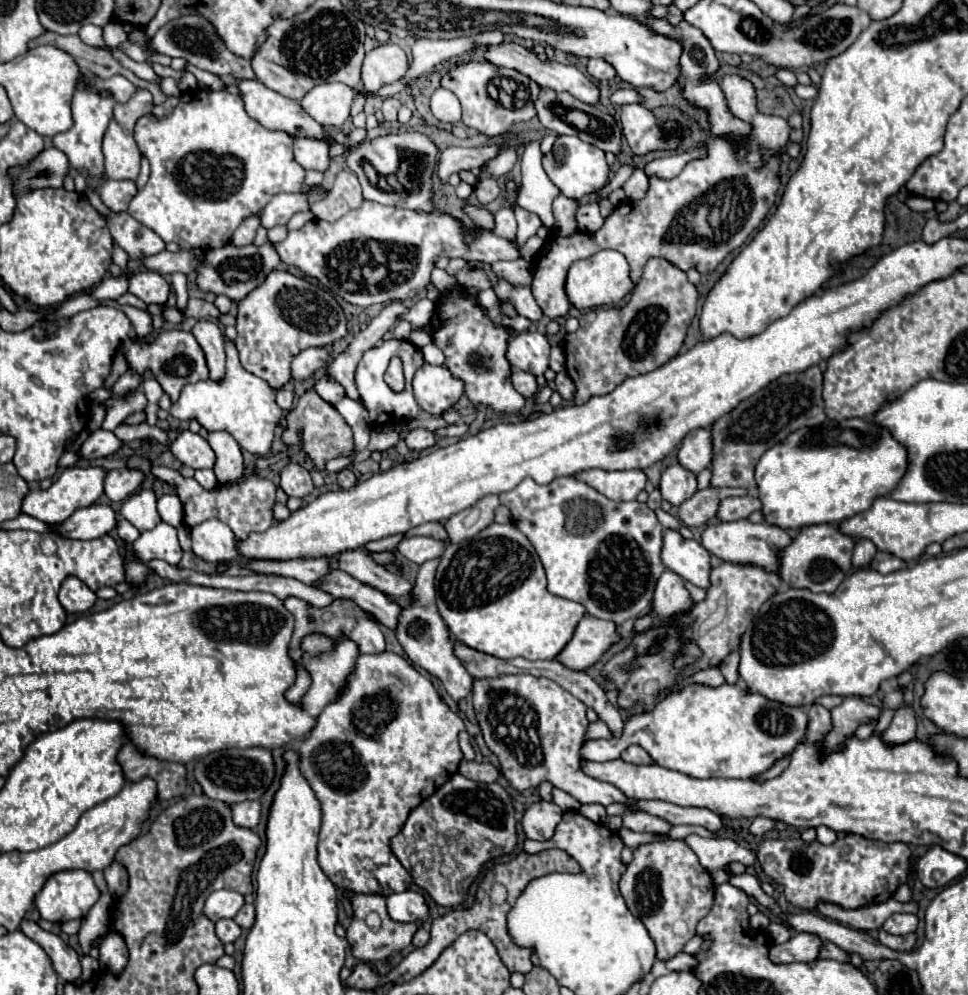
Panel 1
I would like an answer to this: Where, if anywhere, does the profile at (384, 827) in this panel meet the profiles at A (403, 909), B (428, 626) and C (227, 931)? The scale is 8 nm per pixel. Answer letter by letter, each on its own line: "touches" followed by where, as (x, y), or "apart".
A: touches (397, 891)
B: touches (413, 664)
C: apart

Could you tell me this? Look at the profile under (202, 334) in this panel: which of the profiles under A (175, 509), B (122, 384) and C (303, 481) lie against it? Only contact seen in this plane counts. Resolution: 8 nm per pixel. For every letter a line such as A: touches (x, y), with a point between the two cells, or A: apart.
A: apart
B: apart
C: apart

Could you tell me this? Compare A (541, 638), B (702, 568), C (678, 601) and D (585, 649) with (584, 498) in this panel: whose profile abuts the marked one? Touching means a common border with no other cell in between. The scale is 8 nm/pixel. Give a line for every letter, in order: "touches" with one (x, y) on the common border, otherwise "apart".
A: touches (545, 571)
B: touches (661, 549)
C: touches (655, 585)
D: touches (603, 618)

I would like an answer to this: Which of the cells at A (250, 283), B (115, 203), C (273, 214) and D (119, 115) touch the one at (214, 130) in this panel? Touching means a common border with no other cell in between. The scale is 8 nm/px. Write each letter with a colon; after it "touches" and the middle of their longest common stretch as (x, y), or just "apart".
A: touches (219, 247)
B: touches (131, 199)
C: touches (277, 194)
D: touches (134, 133)

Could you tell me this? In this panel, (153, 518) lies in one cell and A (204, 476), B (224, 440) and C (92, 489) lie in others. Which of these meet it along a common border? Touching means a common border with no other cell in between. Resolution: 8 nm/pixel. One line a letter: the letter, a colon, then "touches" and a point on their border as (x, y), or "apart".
A: apart
B: apart
C: apart

